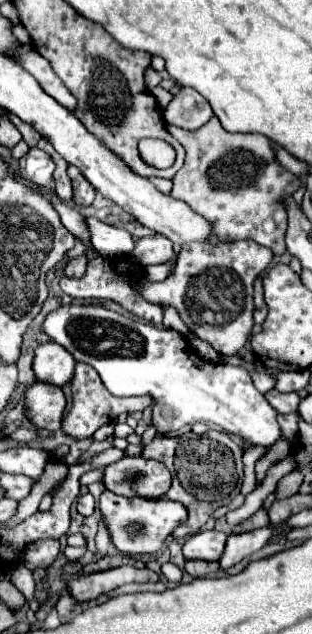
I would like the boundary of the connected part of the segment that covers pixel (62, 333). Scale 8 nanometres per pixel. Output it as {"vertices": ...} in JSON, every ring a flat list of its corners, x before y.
{"vertices":[[61,306,45,318,43,330,51,336,53,342,69,350,77,362,85,362,93,366,97,374,101,376,101,382,113,396,149,394,153,398,153,424,157,426,159,434,169,434,195,422,211,422,229,434,235,434,243,440,249,440,265,448,269,448,281,438,277,412,269,406,265,396,253,386,253,380,247,368,201,360,191,350,189,342,179,336,177,330,157,328,153,324,141,322,137,318,101,308,101,306]]}

